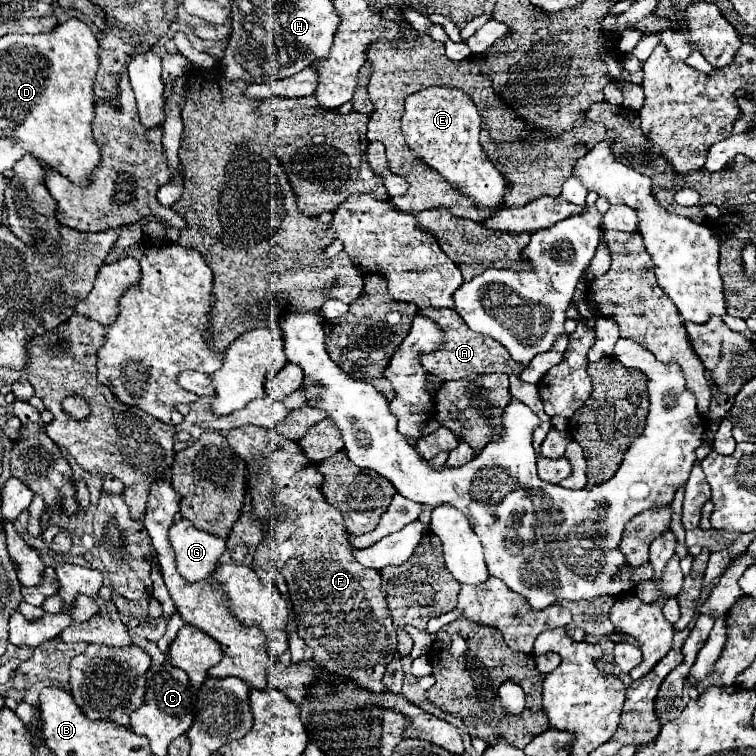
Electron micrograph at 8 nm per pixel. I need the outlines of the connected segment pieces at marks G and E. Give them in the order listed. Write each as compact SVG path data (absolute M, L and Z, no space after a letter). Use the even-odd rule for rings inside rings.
M188 520L172 524L168 536L176 554L176 568L188 582L208 578L226 550L226 540L194 528Z
M432 86L410 94L404 104L402 134L408 148L416 152L428 168L436 170L454 190L468 196L474 206L498 210L504 204L504 196L510 186L480 146L480 114L470 96L460 88Z

